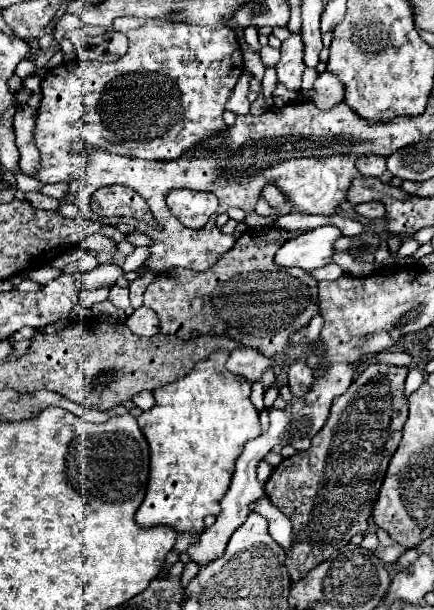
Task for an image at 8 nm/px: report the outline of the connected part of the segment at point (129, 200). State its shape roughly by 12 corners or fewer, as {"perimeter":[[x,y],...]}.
{"perimeter":[[123,185],[94,192],[98,216],[136,218],[154,226],[144,198]]}

